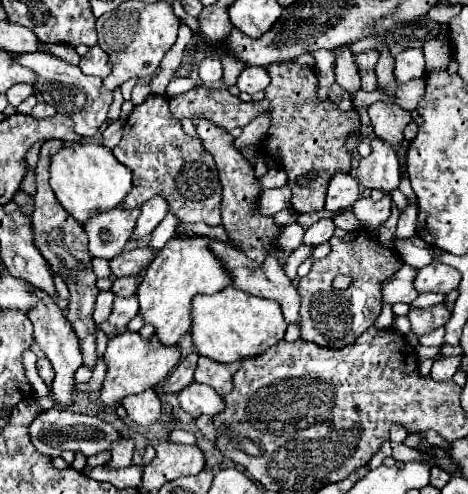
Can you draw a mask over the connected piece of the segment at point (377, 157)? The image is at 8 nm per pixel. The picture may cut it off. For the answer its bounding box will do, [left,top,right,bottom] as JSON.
[356,138,400,194]

